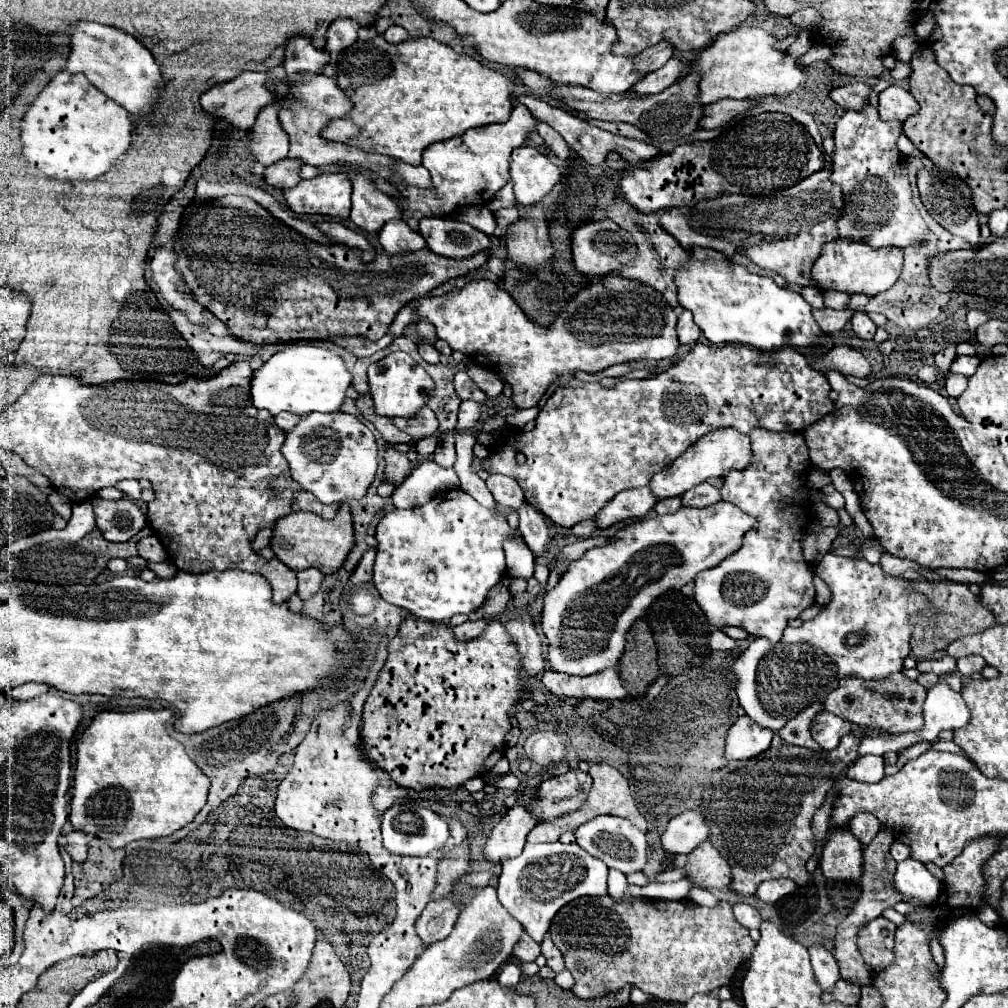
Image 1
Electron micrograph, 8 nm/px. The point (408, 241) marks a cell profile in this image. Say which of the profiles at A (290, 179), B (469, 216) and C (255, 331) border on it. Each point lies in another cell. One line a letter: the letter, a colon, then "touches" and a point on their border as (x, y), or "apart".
A: apart
B: apart
C: touches (404, 251)

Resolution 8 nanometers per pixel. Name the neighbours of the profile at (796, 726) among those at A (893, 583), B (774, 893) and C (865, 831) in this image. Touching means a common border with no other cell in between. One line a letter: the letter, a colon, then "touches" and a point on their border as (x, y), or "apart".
A: touches (798, 714)
B: apart
C: apart

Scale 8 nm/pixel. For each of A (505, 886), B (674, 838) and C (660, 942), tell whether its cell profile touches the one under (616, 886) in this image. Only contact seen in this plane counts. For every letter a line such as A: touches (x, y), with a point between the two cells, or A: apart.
A: touches (606, 880)
B: apart
C: touches (626, 902)

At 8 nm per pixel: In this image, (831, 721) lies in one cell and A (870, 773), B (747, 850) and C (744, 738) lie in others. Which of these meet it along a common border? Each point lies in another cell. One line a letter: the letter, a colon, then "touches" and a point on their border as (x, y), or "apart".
A: apart
B: touches (838, 744)
C: apart

